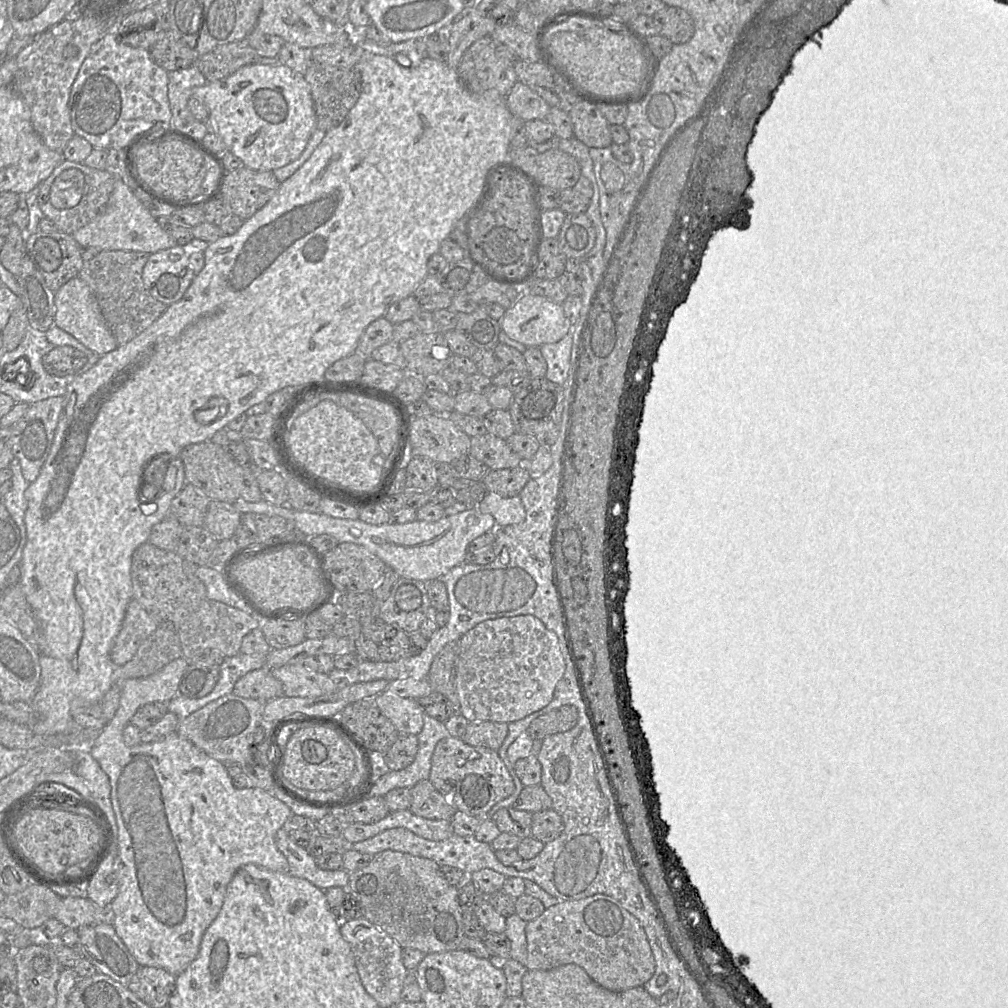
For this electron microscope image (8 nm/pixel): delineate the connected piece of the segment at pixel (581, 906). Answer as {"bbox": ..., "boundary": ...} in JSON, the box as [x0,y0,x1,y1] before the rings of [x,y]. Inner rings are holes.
{"bbox":[526,894,655,992],"boundary":[[[596,894],[579,900],[560,901],[526,924],[528,970],[551,970],[566,964],[581,967],[602,988],[619,992],[642,987],[654,974],[655,962],[639,921],[616,899]]]}

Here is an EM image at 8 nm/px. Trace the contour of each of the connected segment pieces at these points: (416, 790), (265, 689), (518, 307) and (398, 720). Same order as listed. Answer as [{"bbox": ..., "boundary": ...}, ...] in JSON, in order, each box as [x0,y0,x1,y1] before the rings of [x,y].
[{"bbox":[410,780,457,820],"boundary":[[[423,780],[410,788],[410,811],[420,817],[451,820],[457,809],[429,780]]]},{"bbox":[232,666,283,702],"boundary":[[[264,666],[261,669],[248,672],[235,683],[232,694],[260,702],[283,697],[283,686],[271,674],[271,670]]]},{"bbox":[499,290,572,347],"boundary":[[[522,290],[514,305],[505,310],[499,323],[505,334],[526,347],[540,347],[544,344],[554,343],[571,333],[572,325],[565,316],[561,303],[548,298]]]},{"bbox":[373,691,424,735],"boundary":[[[384,691],[373,700],[382,714],[395,726],[399,735],[418,735],[422,730],[424,711],[418,699]]]}]

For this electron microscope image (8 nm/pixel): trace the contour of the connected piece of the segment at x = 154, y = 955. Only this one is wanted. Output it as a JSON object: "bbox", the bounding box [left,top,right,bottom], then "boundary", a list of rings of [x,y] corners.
{"bbox":[89,657,293,976],"boundary":[[[180,657],[145,678],[129,678],[122,680],[119,707],[110,722],[108,722],[103,730],[90,742],[89,746],[91,756],[100,764],[102,770],[109,777],[111,785],[110,797],[118,827],[120,883],[119,892],[110,905],[110,922],[113,924],[117,935],[121,938],[140,966],[162,968],[174,976],[178,976],[185,971],[196,959],[203,935],[218,916],[224,903],[227,887],[240,868],[248,864],[254,864],[271,871],[289,873],[288,861],[277,849],[275,837],[281,828],[288,827],[288,822],[293,816],[292,811],[286,804],[265,790],[254,787],[246,789],[234,787],[232,778],[228,775],[223,763],[209,757],[191,742],[180,737],[177,732],[158,742],[140,743],[132,747],[124,743],[123,730],[130,723],[135,712],[141,706],[148,703],[168,703],[172,700],[178,693],[180,680],[188,665],[188,660],[184,657]]]}

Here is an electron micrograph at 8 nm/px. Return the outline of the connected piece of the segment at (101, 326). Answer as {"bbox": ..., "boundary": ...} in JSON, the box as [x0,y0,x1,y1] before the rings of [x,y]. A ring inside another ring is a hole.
{"bbox":[54,278,118,356],"boundary":[[[72,278],[55,292],[55,306],[54,325],[72,335],[87,349],[103,356],[118,347],[118,343],[107,326],[95,295],[81,278]]]}

